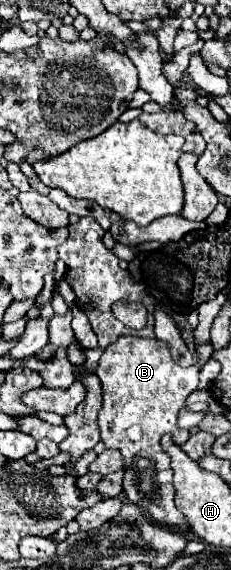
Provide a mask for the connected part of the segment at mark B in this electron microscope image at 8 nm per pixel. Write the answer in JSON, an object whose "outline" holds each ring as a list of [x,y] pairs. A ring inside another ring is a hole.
{"outline":[[[119,337],[111,343],[95,369],[95,375],[101,379],[103,389],[103,407],[99,411],[101,441],[105,447],[117,447],[125,461],[125,481],[123,489],[131,503],[139,505],[149,517],[175,527],[189,529],[187,519],[175,507],[175,489],[169,467],[169,457],[161,449],[161,437],[169,433],[175,443],[185,443],[189,431],[177,427],[179,409],[185,405],[185,399],[199,385],[199,371],[205,363],[197,359],[189,369],[179,367],[167,349],[167,343],[159,339],[141,339],[141,337]]]}

